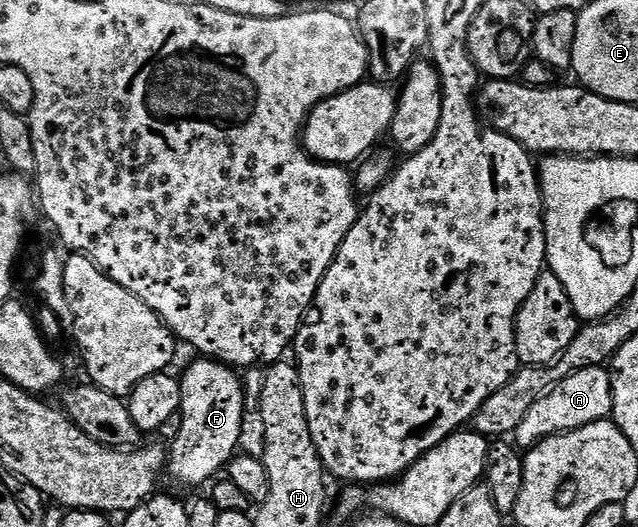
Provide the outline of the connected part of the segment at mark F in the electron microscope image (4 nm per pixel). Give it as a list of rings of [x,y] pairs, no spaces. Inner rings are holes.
[[[200,356],[195,360],[197,362],[190,363],[184,374],[179,375],[182,432],[171,439],[170,453],[166,458],[166,474],[180,486],[207,487],[217,477],[215,474],[219,470],[221,473],[241,449],[246,382],[236,375],[239,373],[233,367],[225,366],[214,358]]]

